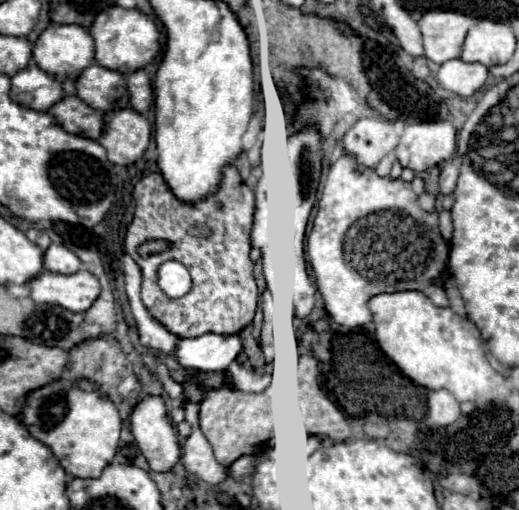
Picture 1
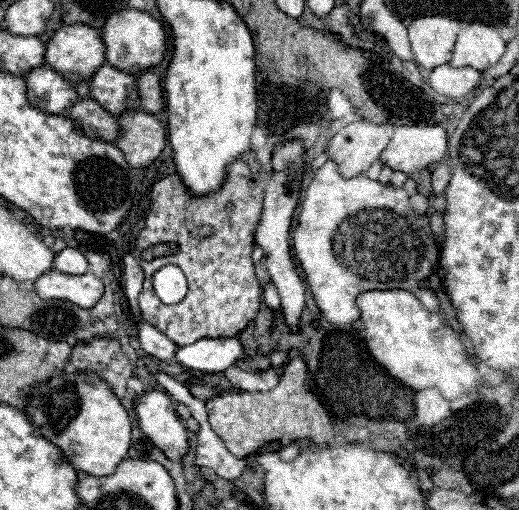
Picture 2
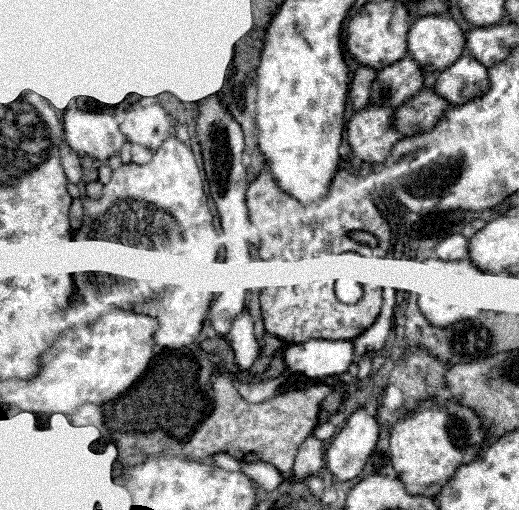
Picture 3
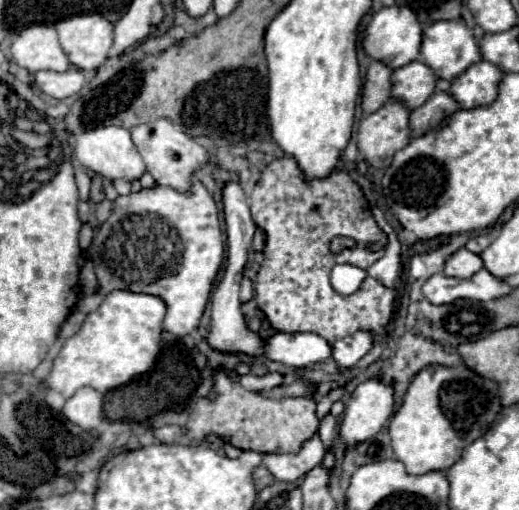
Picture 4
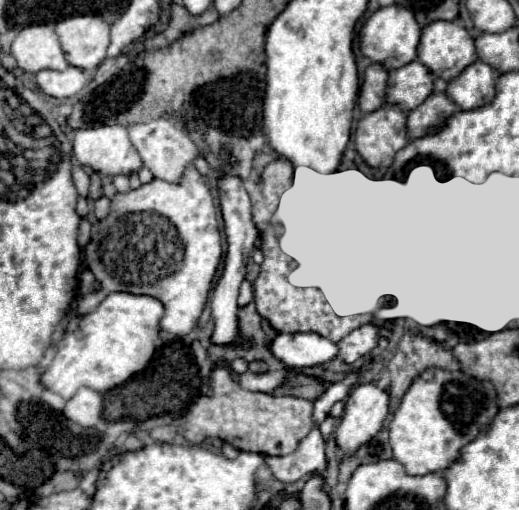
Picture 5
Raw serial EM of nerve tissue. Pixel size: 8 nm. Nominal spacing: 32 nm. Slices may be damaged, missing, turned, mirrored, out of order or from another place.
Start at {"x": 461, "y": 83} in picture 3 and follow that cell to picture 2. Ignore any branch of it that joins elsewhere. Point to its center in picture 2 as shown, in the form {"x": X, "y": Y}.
{"x": 48, "y": 90}

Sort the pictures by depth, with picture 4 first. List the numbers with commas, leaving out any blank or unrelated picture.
4, 5, 2, 1, 3

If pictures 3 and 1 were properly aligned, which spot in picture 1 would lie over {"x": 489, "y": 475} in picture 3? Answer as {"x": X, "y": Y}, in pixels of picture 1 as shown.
{"x": 19, "y": 452}

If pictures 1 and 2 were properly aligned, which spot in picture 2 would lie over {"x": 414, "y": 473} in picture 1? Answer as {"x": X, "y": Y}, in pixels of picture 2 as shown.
{"x": 399, "y": 472}

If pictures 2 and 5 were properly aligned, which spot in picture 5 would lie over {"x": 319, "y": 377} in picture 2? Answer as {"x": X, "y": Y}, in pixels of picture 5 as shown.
{"x": 197, "y": 382}

